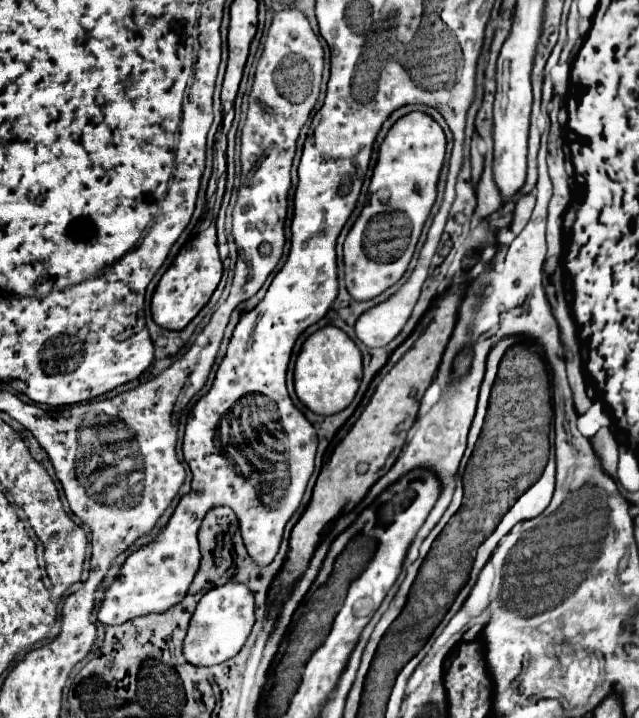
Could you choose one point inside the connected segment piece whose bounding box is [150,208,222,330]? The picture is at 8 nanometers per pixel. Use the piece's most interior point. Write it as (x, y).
(187, 285)

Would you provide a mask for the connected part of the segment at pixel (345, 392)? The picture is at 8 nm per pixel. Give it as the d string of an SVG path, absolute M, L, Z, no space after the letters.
M324 326L316 330L302 346L294 368L294 386L300 402L316 414L330 416L344 410L356 396L362 380L362 356L358 346L346 336L346 332Z

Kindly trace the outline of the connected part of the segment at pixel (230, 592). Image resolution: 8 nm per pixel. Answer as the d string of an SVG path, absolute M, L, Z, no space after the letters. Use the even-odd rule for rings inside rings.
M236 582L218 586L206 592L198 602L196 612L190 620L188 634L184 638L184 654L196 666L220 664L242 650L246 638L250 636L252 626L254 626L254 594L246 586L240 586Z

